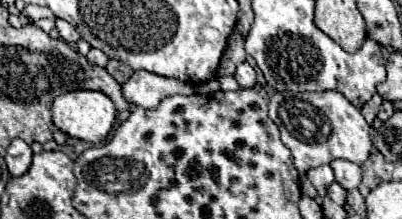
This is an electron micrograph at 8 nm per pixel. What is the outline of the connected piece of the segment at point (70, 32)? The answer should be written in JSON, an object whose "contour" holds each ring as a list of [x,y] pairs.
{"contour":[[[57,20],[57,30],[59,30],[61,38],[63,38],[67,44],[75,44],[75,42],[81,38],[79,32],[75,30],[75,26],[71,26],[71,24],[65,22],[65,20]]]}

